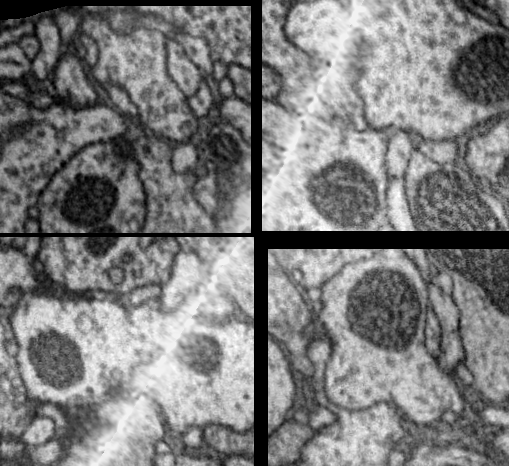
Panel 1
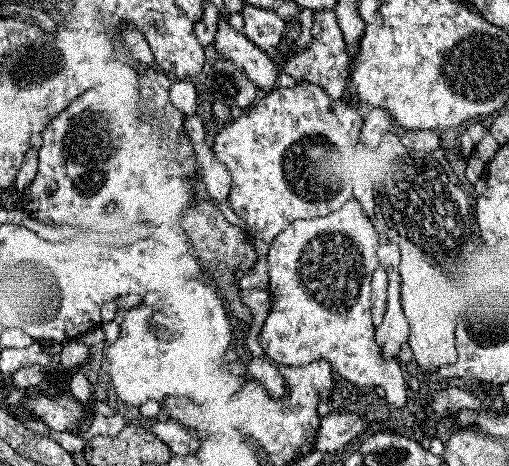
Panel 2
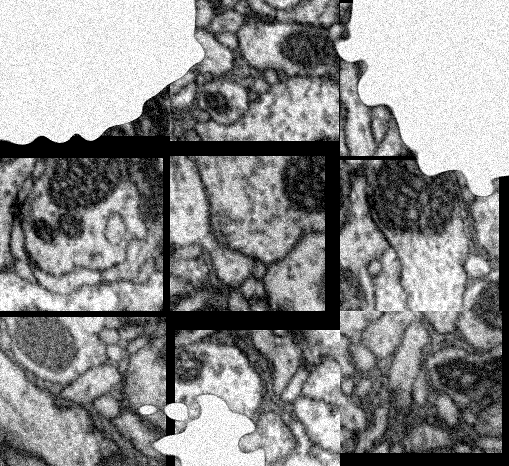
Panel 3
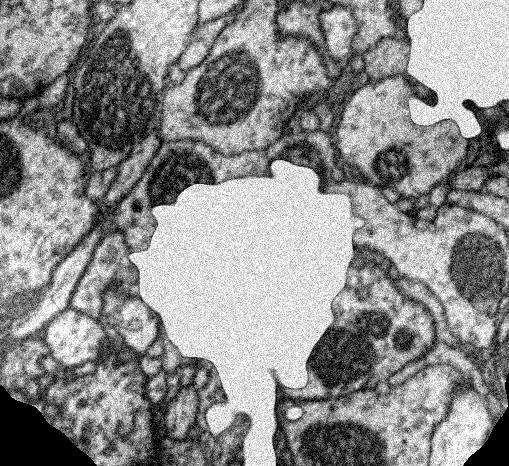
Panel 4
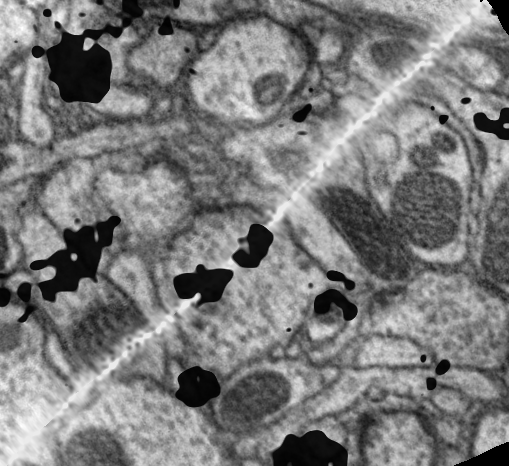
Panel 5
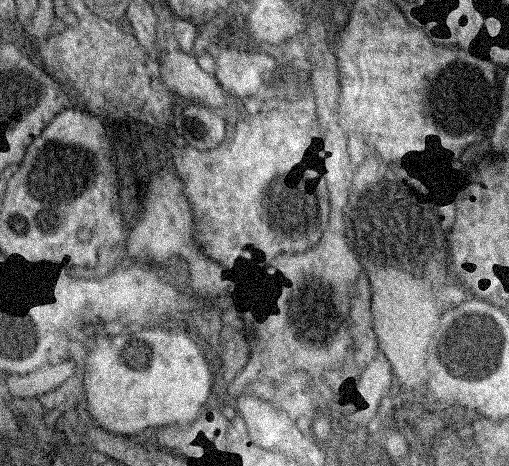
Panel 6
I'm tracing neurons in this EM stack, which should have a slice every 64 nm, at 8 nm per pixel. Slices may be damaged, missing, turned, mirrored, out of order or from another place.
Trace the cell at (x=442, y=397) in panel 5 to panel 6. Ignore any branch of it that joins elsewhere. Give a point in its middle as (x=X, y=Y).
(x=142, y=18)

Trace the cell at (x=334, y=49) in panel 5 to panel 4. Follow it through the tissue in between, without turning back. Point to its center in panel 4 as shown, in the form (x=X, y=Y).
(x=508, y=215)

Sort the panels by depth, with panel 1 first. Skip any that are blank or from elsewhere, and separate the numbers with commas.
1, 2, 4, 6, 3, 5

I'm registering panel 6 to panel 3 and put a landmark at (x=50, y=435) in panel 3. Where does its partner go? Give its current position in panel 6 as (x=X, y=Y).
(x=2, y=423)

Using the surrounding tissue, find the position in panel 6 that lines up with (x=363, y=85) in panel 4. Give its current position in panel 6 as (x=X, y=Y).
(x=210, y=398)

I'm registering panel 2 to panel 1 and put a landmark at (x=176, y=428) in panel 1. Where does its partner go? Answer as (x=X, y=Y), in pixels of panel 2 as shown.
(x=129, y=394)

